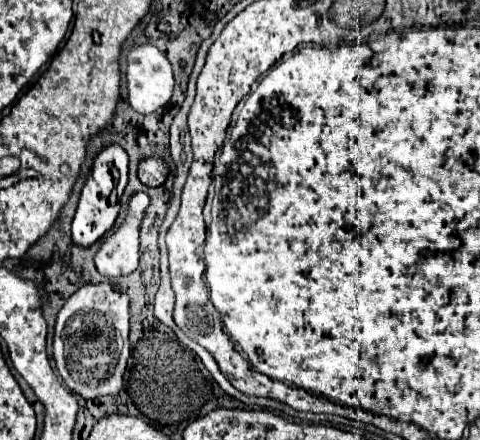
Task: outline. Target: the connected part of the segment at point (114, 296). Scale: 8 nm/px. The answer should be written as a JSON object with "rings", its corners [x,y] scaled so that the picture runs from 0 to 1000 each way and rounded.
{"rings":[[[229,641],[167,650],[121,709],[113,755],[113,818],[138,877],[179,909],[221,895],[238,900],[258,882],[267,814],[271,777],[263,664]]]}

